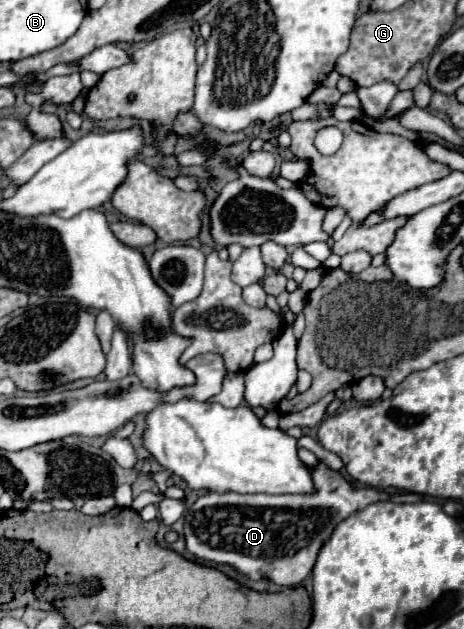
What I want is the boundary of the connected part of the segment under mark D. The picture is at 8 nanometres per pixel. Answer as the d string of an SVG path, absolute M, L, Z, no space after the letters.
M323 460L317 466L309 468L315 492L311 494L237 494L237 492L207 492L195 500L191 508L187 508L183 518L183 538L185 548L199 560L229 564L239 574L251 580L271 580L279 586L295 586L301 584L313 570L317 562L317 554L325 542L329 542L333 530L339 522L349 518L351 514L363 510L365 506L379 500L393 502L419 502L417 494L395 494L387 496L375 488L355 488L339 470L329 468Z

